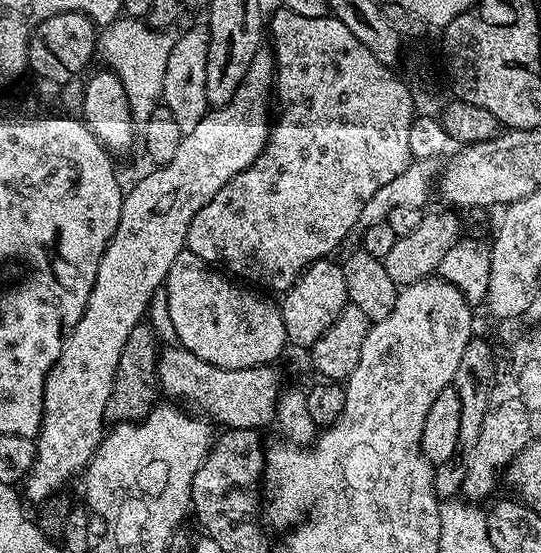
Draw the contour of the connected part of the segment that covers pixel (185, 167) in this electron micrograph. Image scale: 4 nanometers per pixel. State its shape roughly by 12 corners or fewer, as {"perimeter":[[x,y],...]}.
{"perimeter":[[274,55],[125,190],[46,377],[43,503],[90,464],[124,342],[188,227],[266,146]]}

